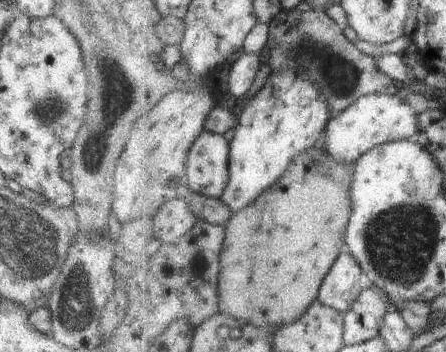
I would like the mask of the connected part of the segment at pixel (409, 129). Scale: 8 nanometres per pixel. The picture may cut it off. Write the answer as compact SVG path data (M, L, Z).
M371 95L359 99L348 111L335 116L329 123L325 149L343 159L349 165L356 165L369 151L392 142L415 139L420 131L419 115L399 95Z

